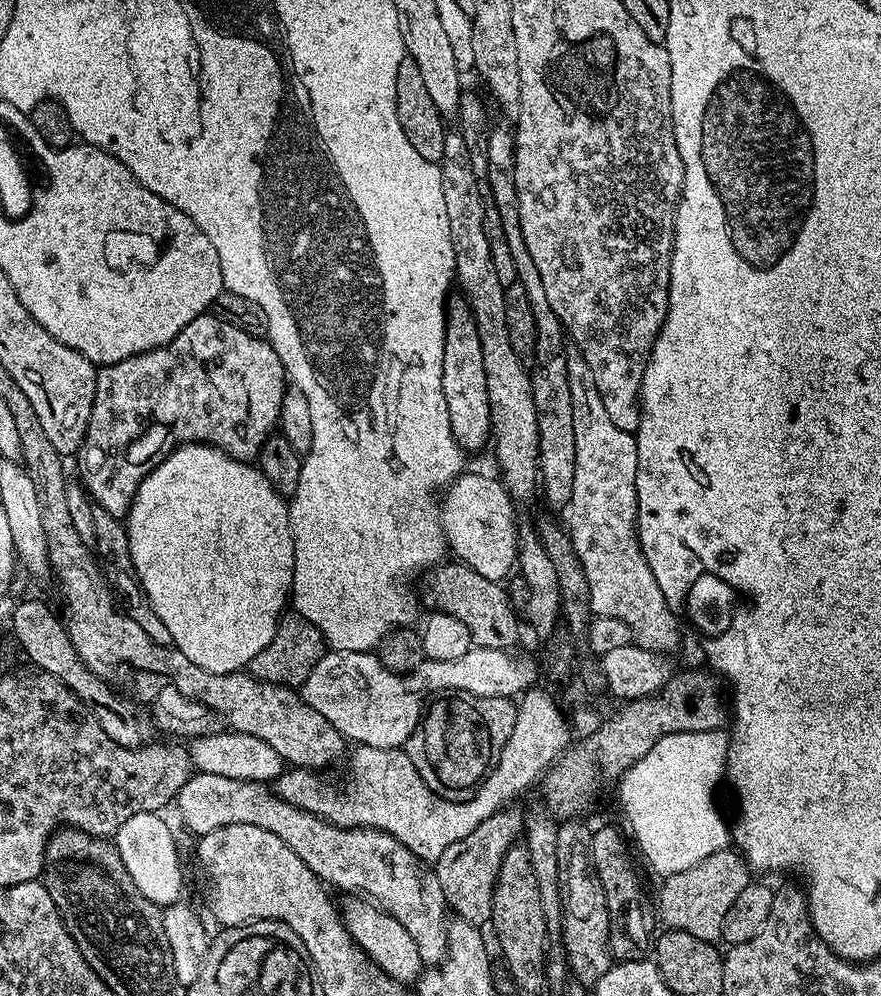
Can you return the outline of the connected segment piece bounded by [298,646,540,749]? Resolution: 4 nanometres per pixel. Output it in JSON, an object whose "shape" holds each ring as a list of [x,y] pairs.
{"shape":[[[472,647],[462,658],[450,658],[450,662],[425,659],[413,672],[399,674],[385,667],[379,655],[372,652],[338,652],[325,651],[324,657],[314,666],[314,670],[299,685],[298,691],[304,697],[304,701],[334,730],[338,730],[345,741],[353,745],[365,748],[398,748],[403,749],[412,737],[416,725],[420,723],[420,717],[426,707],[426,701],[433,694],[449,692],[469,692],[482,698],[509,698],[519,697],[537,683],[540,676],[540,668],[528,656],[512,656],[508,650],[494,650],[493,648]]]}

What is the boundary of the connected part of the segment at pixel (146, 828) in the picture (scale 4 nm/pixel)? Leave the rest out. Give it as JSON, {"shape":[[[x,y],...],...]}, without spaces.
{"shape":[[[139,812],[134,818],[126,818],[116,831],[114,843],[126,866],[126,874],[150,898],[150,902],[167,906],[181,899],[180,891],[184,888],[184,878],[180,870],[180,856],[176,853],[176,840],[172,837],[172,828],[163,820],[163,815],[154,812]]]}

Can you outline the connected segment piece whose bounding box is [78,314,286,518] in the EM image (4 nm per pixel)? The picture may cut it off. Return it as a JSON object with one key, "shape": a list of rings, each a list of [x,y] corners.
{"shape":[[[205,314],[194,318],[194,322],[182,326],[180,333],[166,346],[142,354],[134,354],[130,358],[122,358],[122,362],[105,364],[97,371],[96,385],[94,386],[94,406],[90,410],[90,422],[86,426],[84,445],[80,447],[78,453],[80,472],[84,475],[83,487],[94,501],[96,508],[106,510],[111,516],[124,518],[127,517],[128,510],[132,506],[132,500],[136,496],[138,486],[174,449],[182,444],[211,444],[214,448],[221,448],[229,456],[233,456],[235,460],[255,461],[259,457],[262,446],[268,441],[268,437],[277,431],[285,391],[286,373],[284,367],[267,339],[251,336],[246,330],[234,326],[219,314]]]}

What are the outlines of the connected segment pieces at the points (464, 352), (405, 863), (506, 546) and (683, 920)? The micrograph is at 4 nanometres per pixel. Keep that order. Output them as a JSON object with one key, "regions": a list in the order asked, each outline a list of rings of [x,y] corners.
{"regions":[[[[456,294],[449,299],[446,305],[446,346],[442,348],[442,394],[446,394],[446,410],[450,414],[450,430],[458,442],[460,451],[465,454],[476,452],[479,448],[489,447],[492,435],[492,407],[490,406],[490,394],[486,390],[486,366],[482,366],[482,338],[478,338],[478,322],[474,322],[474,314],[470,310],[468,301],[463,295]]],[[[196,772],[186,786],[182,786],[174,804],[180,807],[185,826],[196,832],[197,837],[235,824],[262,826],[262,830],[278,834],[278,838],[282,838],[282,842],[286,842],[286,846],[290,846],[290,850],[294,850],[294,854],[298,854],[325,885],[342,888],[346,894],[363,894],[388,915],[398,918],[398,922],[406,926],[410,938],[414,938],[414,946],[418,946],[421,965],[443,964],[448,954],[450,916],[435,867],[416,857],[389,832],[331,824],[329,820],[281,800],[268,784],[226,778],[223,774]]],[[[461,471],[460,475],[448,485],[443,493],[440,523],[444,526],[444,538],[451,555],[453,552],[456,555],[453,557],[459,563],[473,568],[475,572],[482,574],[482,578],[490,578],[500,582],[517,567],[518,519],[516,520],[516,512],[512,509],[514,501],[504,488],[503,483],[495,475],[492,475],[493,477],[483,476],[480,472],[468,471]]],[[[725,850],[702,858],[698,866],[682,870],[682,874],[670,874],[663,877],[658,900],[658,916],[663,927],[668,930],[682,930],[694,934],[694,938],[719,941],[724,935],[724,923],[734,898],[746,890],[750,883],[750,869],[736,850]]]]}

